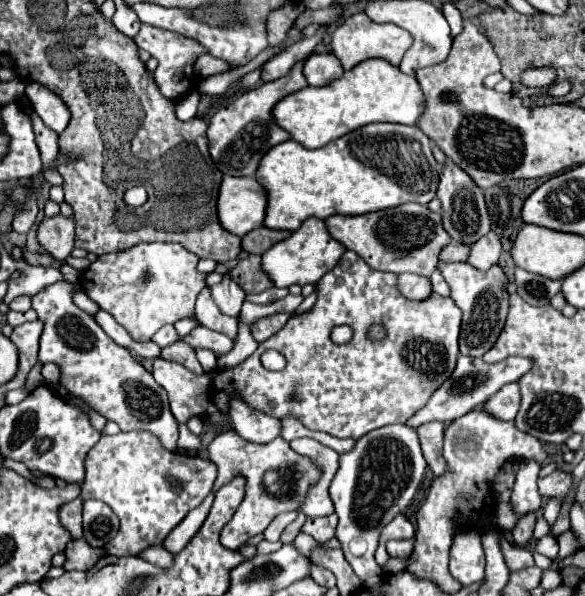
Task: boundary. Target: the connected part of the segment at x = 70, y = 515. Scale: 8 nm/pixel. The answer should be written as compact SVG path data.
M76 497L60 509L60 521L72 533L72 539L82 539L82 497Z

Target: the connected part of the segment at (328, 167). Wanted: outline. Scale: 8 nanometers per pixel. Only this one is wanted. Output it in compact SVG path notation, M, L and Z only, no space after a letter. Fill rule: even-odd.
M370 123L312 151L304 149L292 139L272 147L260 159L260 165L256 169L256 181L266 189L268 195L264 227L296 231L308 217L326 219L334 213L364 215L388 207L398 207L408 201L426 205L436 197L438 163L432 157L430 139L418 127L396 123Z

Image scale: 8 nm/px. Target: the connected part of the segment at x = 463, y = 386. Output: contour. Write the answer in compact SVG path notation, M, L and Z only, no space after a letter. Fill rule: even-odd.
M458 357L458 363L456 363L456 369L452 371L452 377L448 377L448 381L444 381L440 385L440 389L436 389L432 393L428 403L420 411L416 411L406 421L406 425L412 429L418 429L420 425L430 423L430 421L446 423L446 421L458 419L464 413L468 413L476 407L482 407L484 401L488 401L488 397L492 397L492 393L496 393L500 387L518 381L524 373L528 373L532 369L532 365L534 365L534 361L528 357L508 357L500 363L490 363L490 365L486 361L482 361L481 358Z

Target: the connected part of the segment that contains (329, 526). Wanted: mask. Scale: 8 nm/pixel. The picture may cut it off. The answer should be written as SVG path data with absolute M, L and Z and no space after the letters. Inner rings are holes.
M328 515L328 517L306 517L304 525L302 525L302 533L308 533L316 543L324 545L334 537L338 525L338 517L336 515Z

